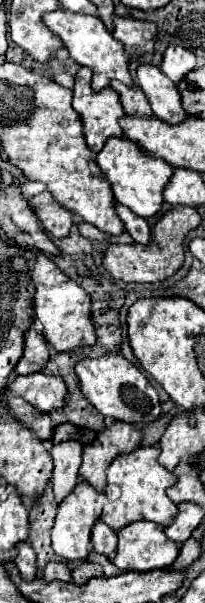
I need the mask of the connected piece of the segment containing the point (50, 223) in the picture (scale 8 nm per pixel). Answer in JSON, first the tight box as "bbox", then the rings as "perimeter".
{"bbox":[30,190,74,238],"perimeter":[[[48,190],[42,192],[42,194],[38,194],[38,196],[32,196],[30,204],[32,204],[34,212],[38,214],[44,230],[50,236],[54,236],[54,238],[66,238],[70,234],[70,228],[74,226],[72,212],[66,210],[64,206],[60,206]]]}

